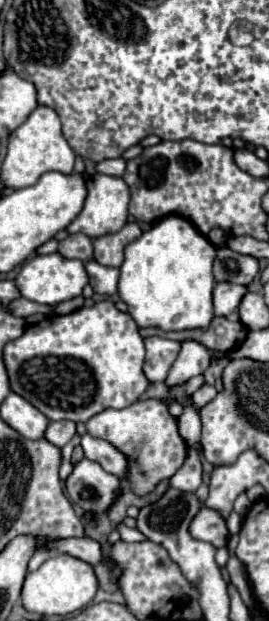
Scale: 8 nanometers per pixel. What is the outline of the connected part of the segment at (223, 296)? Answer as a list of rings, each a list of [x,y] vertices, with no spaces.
[[[218,282],[212,292],[214,314],[216,316],[230,316],[238,308],[238,304],[246,292],[248,292],[246,286],[238,286],[232,282]]]

